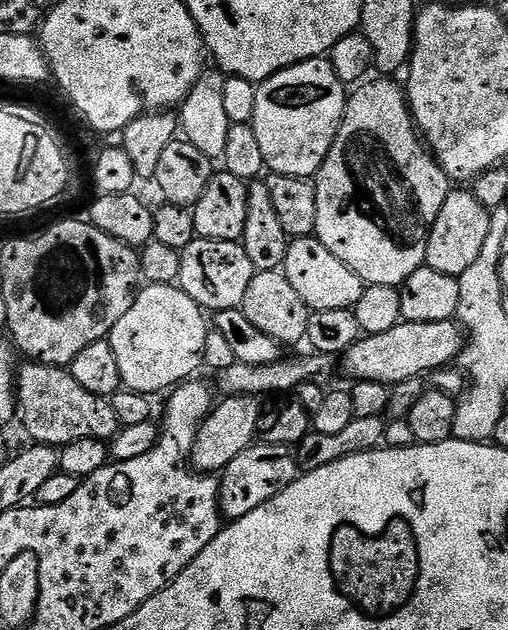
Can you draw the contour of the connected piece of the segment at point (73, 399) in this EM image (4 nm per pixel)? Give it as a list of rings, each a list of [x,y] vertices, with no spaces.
[[[23,363],[17,369],[17,417],[27,428],[32,442],[64,447],[81,439],[110,442],[121,426],[110,400],[85,391],[66,368]]]

